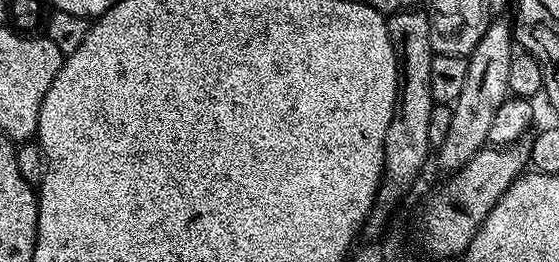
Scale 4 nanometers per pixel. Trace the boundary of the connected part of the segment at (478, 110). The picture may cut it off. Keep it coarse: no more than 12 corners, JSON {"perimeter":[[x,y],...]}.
{"perimeter":[[492,18],[466,56],[449,137],[437,148],[443,173],[488,146],[509,97],[517,54],[513,27]]}

